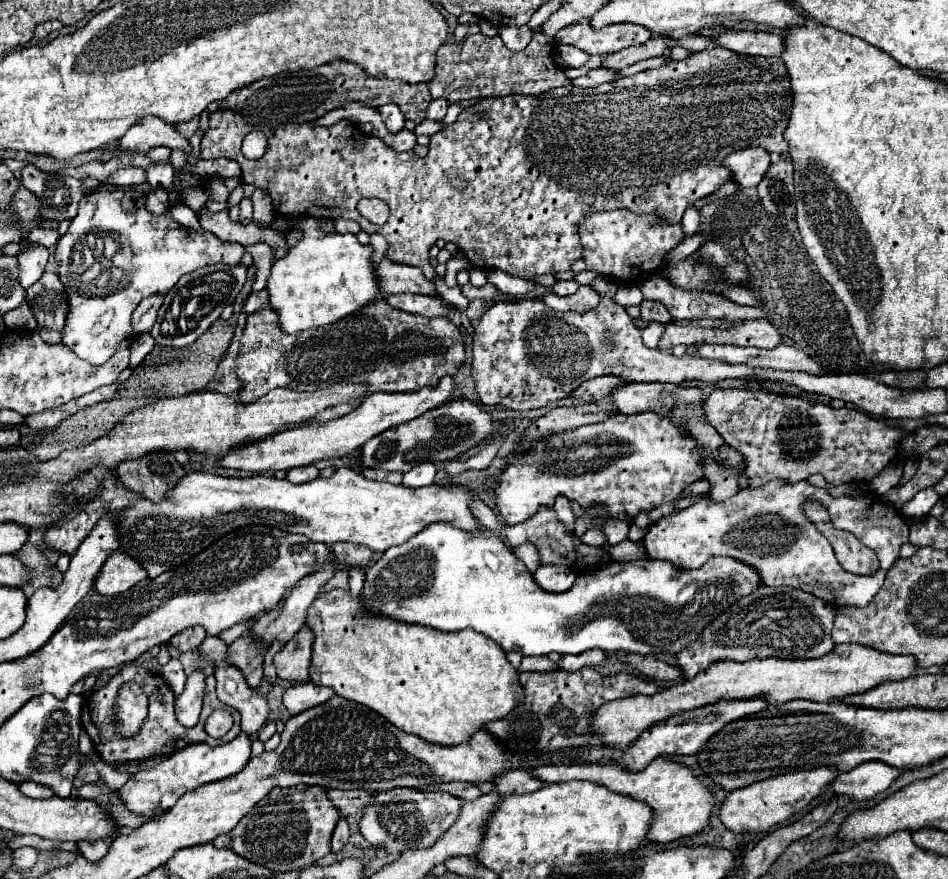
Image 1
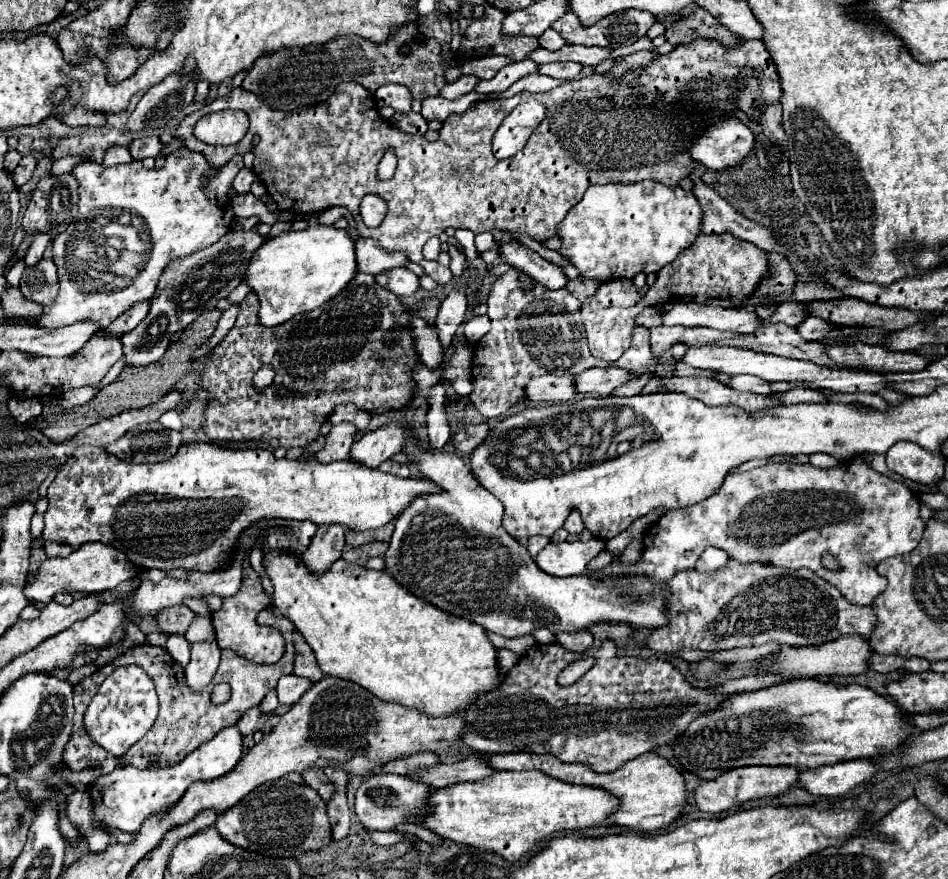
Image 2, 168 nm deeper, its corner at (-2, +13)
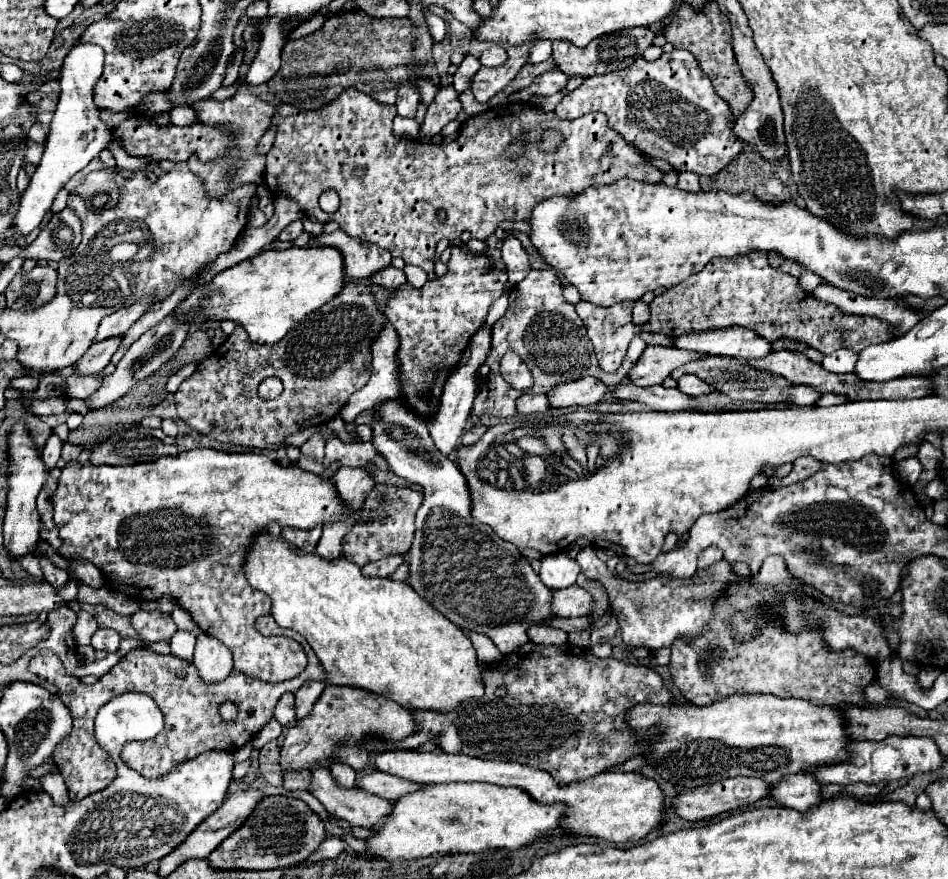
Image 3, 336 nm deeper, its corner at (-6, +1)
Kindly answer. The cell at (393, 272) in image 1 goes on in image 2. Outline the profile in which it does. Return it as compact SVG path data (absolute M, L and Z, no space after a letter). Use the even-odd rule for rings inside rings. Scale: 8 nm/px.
M358 237L356 239L356 267L362 273L384 273L388 269L394 267L406 267L408 259L404 257L404 253L396 253L396 251L386 251L380 247L380 243L376 239L364 239Z

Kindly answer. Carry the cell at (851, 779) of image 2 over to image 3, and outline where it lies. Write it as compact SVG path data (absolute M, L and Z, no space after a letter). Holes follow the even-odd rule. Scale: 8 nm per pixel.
M796 773L776 783L772 787L772 797L784 807L792 807L796 811L808 811L812 807L818 807L824 801L822 787L824 785L816 781L814 775Z

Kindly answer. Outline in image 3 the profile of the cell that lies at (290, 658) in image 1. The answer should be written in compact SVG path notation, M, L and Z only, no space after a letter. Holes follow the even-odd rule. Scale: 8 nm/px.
M306 681L294 695L296 695L296 717L302 719L314 707L316 699L322 695L326 683L324 681Z

